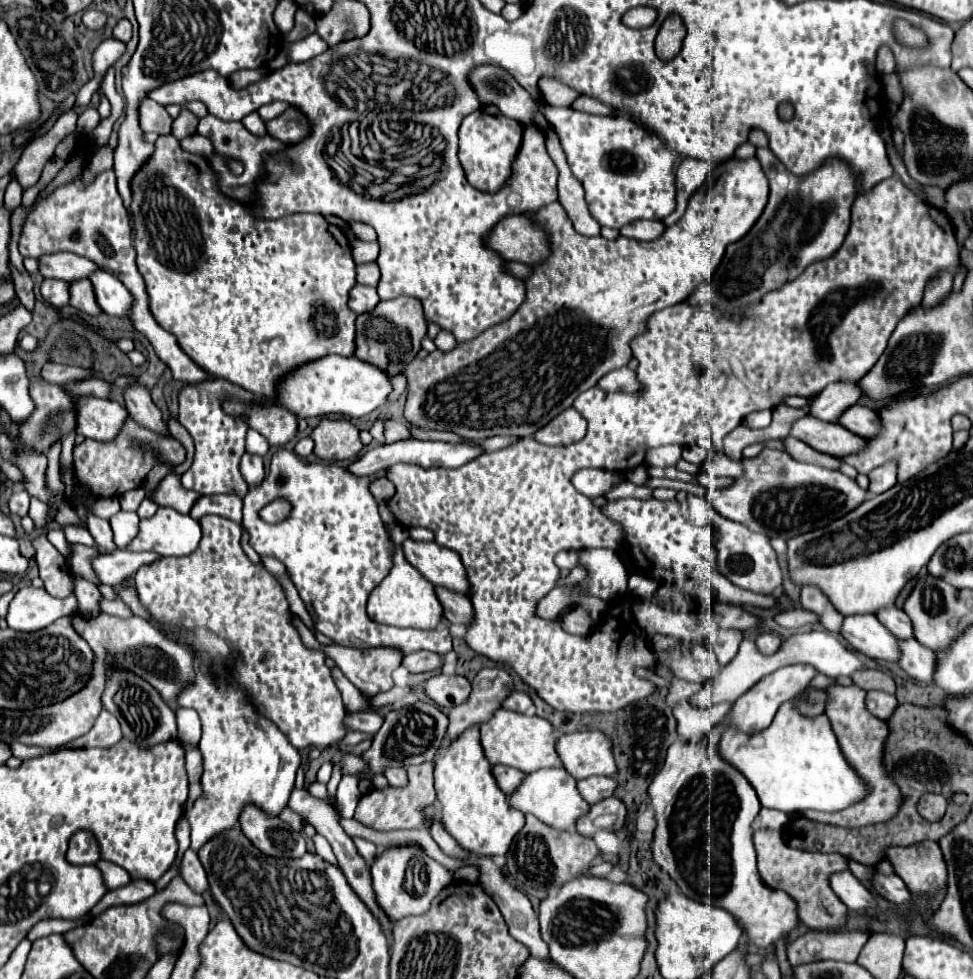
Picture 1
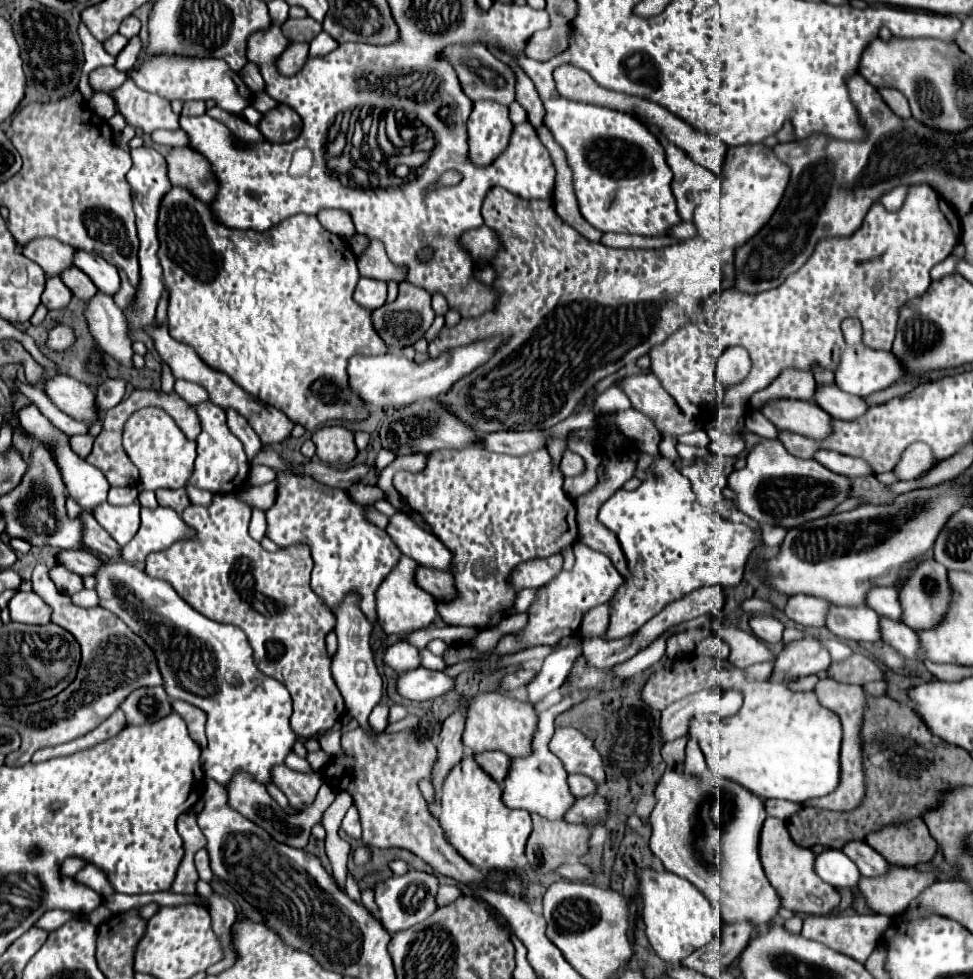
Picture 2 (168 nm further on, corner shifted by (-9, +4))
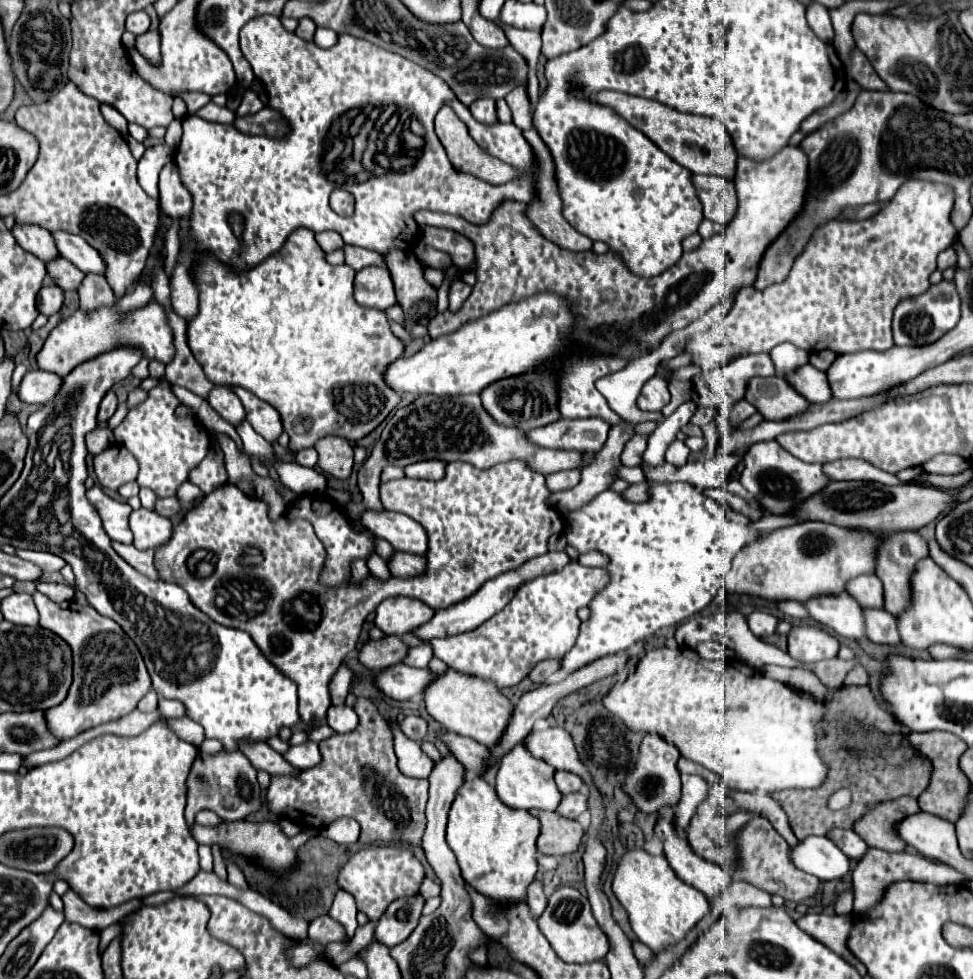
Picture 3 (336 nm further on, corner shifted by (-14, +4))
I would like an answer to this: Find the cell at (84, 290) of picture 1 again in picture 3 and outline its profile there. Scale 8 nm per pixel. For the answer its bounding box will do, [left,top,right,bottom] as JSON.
[47,259,85,291]

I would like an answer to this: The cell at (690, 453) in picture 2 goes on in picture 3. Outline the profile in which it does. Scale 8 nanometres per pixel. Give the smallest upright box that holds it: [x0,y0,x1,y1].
[665,441,691,465]

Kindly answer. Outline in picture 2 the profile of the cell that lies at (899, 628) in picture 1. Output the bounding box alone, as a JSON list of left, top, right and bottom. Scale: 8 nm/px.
[866,587,902,621]

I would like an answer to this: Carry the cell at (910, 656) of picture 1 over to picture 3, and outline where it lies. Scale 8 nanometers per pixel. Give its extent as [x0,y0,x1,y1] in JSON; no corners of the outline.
[865,609,901,645]

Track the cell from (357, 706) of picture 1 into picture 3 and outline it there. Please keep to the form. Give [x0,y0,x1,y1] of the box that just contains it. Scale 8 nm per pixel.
[387,721,435,779]

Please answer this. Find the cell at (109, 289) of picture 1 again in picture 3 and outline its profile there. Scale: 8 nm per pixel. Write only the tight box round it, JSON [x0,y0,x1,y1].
[53,233,107,275]

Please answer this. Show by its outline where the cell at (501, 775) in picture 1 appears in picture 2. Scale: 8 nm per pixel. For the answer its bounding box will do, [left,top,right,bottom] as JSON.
[472,751,510,785]

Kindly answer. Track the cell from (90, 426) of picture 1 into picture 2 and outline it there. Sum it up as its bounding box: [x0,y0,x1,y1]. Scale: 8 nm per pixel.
[44,375,98,425]

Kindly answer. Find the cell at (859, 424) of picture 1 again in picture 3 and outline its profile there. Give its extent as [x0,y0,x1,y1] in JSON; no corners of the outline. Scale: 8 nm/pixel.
[789,363,833,403]

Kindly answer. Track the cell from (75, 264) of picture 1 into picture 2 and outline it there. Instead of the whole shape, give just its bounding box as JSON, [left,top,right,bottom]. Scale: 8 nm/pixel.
[22,237,74,275]

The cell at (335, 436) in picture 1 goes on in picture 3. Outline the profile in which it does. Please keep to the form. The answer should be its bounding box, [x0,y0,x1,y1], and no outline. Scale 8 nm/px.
[315,435,353,479]

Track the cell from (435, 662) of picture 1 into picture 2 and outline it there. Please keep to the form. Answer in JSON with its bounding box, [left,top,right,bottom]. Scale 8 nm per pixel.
[384,641,420,673]

